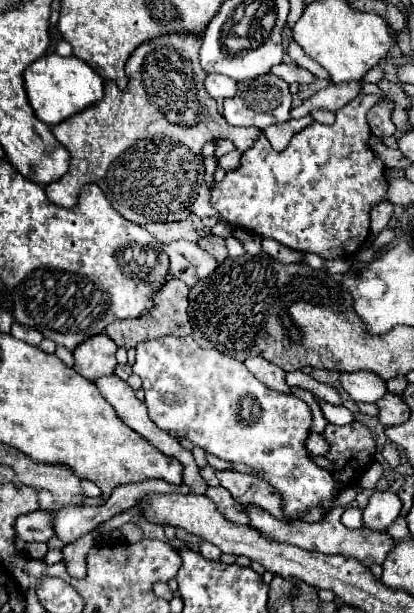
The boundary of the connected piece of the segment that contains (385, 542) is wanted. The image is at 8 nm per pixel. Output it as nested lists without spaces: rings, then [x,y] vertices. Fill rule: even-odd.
[[[340,506],[333,508],[327,513],[327,516],[315,524],[309,522],[301,522],[301,520],[293,520],[291,524],[281,522],[273,516],[269,516],[267,512],[263,512],[261,508],[245,508],[245,512],[249,514],[251,526],[259,532],[265,532],[265,536],[279,540],[279,542],[287,542],[293,546],[299,546],[303,550],[315,550],[321,554],[343,554],[343,556],[355,556],[363,566],[371,566],[371,564],[381,564],[385,560],[385,556],[393,550],[395,540],[387,534],[387,532],[369,532],[369,528],[359,528],[359,530],[351,530],[347,526],[341,524],[341,516],[347,508]]]

